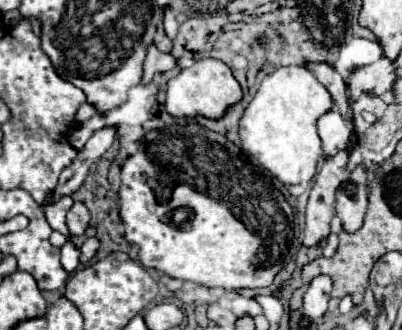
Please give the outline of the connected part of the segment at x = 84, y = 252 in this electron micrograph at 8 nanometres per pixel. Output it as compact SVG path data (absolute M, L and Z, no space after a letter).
M87 238L81 246L81 264L87 264L95 256L97 248L99 248L99 240L97 238Z

